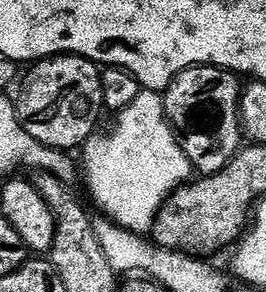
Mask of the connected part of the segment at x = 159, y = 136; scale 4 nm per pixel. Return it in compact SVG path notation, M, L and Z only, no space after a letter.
M142 89L135 96L135 100L127 104L127 108L116 111L114 118L117 119L113 122L113 131L110 134L98 133L97 143L95 138L92 144L86 145L80 151L82 154L79 162L83 167L83 178L89 181L89 194L93 197L94 204L105 213L102 215L108 221L125 230L132 230L134 234L144 235L152 229L157 213L167 197L172 195L176 188L190 181L191 167L183 148L173 135L173 129L165 119L165 100L158 91Z

